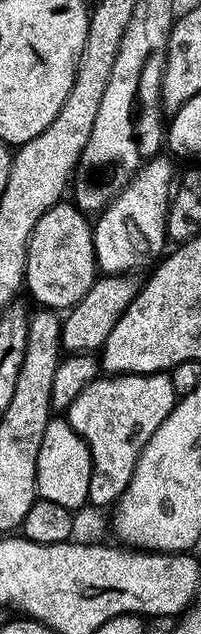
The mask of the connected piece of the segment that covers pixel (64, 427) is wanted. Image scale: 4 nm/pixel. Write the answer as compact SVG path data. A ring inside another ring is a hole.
M49 418L46 433L42 433L42 445L38 449L37 496L46 501L54 501L57 505L66 505L66 509L73 513L79 512L79 507L88 503L91 476L92 454L88 442L74 433L67 418Z

